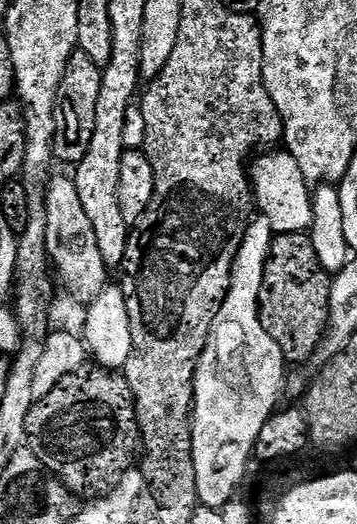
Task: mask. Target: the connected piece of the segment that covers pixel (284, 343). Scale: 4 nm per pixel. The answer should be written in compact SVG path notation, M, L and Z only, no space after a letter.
M306 232L275 235L262 275L258 317L287 361L306 360L317 353L329 322L331 281L331 273L320 264L316 246L312 246Z

